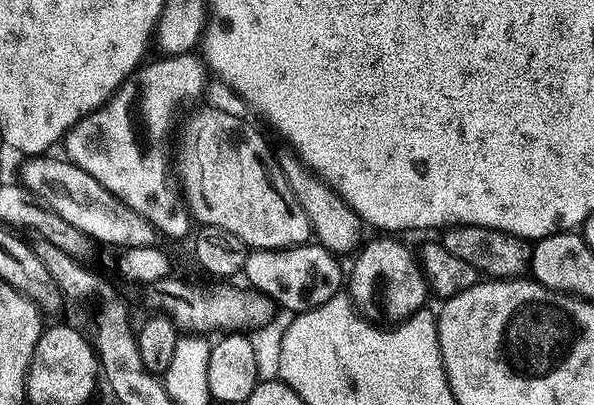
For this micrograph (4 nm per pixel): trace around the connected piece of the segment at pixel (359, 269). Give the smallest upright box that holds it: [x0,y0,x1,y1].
[348,238,428,321]

